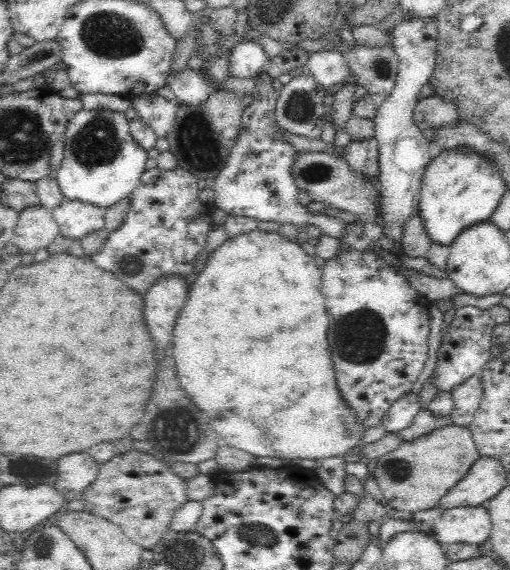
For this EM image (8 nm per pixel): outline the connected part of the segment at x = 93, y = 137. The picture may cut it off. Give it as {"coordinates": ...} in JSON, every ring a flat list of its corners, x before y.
{"coordinates":[[81,109,65,126,62,135,64,156,55,177,63,198,81,201,102,209,128,199,147,170,148,153,130,131,130,120,122,111]]}

